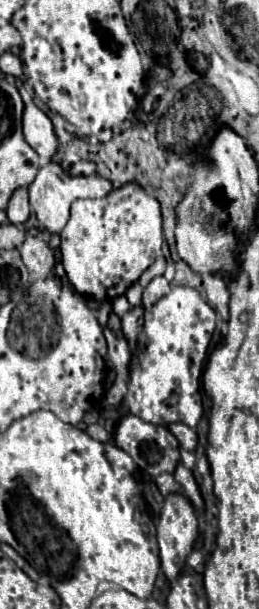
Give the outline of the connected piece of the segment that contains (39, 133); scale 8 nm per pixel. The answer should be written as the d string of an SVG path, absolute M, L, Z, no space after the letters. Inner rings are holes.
M35 107L23 109L23 135L29 147L43 159L49 161L57 151L57 139L53 135L51 119Z

